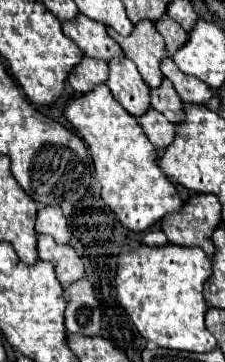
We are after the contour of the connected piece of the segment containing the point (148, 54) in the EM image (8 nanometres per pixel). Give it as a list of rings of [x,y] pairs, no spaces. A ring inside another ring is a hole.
[[[141,21],[139,25],[135,25],[129,37],[117,35],[113,29],[109,29],[109,35],[121,45],[125,57],[137,65],[141,77],[149,87],[159,87],[163,83],[165,77],[159,67],[161,59],[169,57],[169,53],[165,49],[163,37],[151,21]]]

